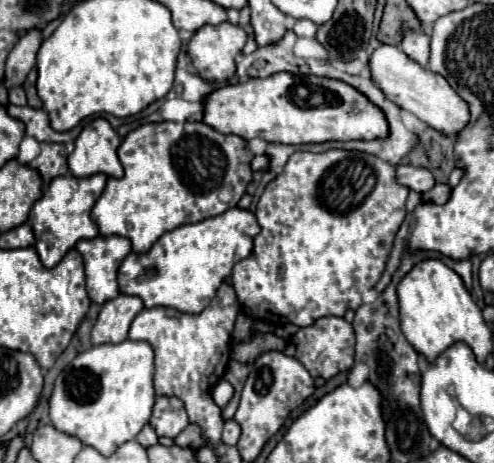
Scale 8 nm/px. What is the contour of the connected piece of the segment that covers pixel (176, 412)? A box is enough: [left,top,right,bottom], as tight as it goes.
[149,397,187,437]

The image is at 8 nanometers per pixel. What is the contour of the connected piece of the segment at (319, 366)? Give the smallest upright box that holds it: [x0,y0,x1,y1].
[283,317,355,379]

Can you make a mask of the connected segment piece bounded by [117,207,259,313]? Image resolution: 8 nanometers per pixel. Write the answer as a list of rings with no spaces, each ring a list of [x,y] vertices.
[[[239,207],[167,231],[147,253],[129,253],[125,257],[117,275],[119,291],[143,299],[147,309],[171,307],[181,313],[201,313],[215,297],[223,279],[231,275],[233,265],[251,253],[257,231],[259,225],[255,215]]]

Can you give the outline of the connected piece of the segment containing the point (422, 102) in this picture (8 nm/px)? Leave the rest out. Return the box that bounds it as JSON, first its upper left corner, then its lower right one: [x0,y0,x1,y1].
[367,45,469,133]

